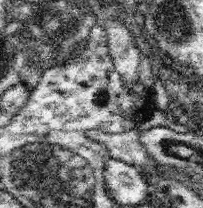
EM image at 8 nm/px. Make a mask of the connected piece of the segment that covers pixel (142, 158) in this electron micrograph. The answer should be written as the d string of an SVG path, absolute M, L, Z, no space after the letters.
M93 129L88 130L88 139L101 143L107 147L111 158L121 159L124 163L141 170L148 163L149 155L139 140L140 131L126 130L120 133L106 133L105 131Z

